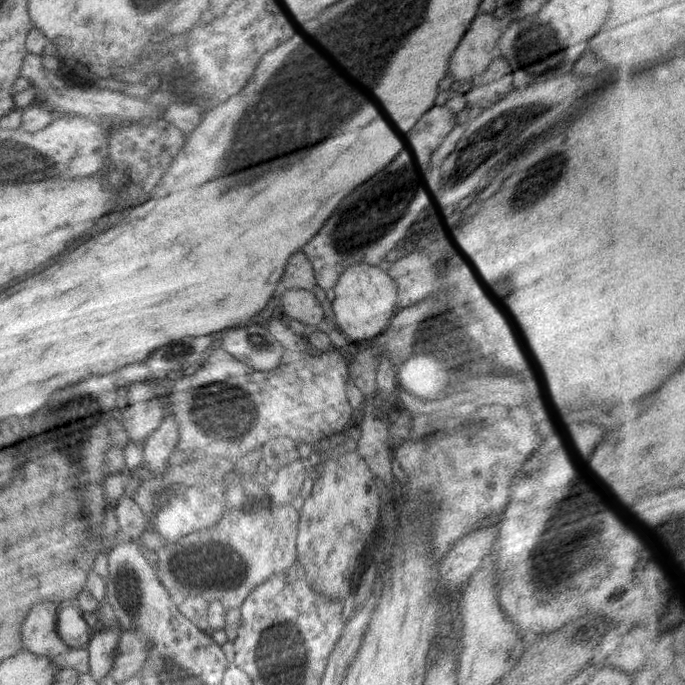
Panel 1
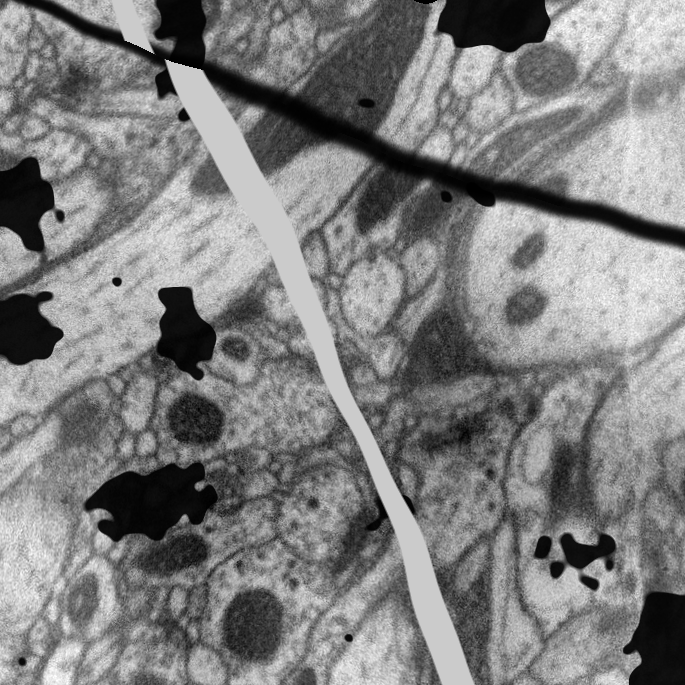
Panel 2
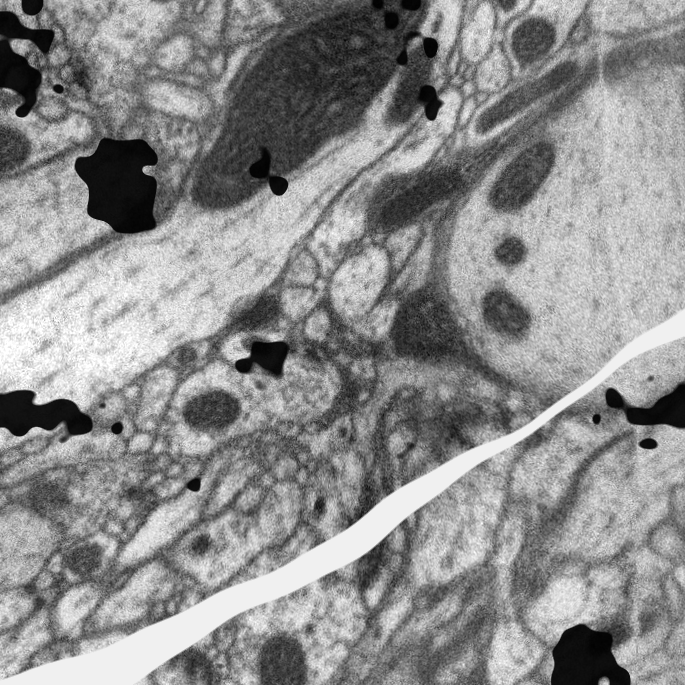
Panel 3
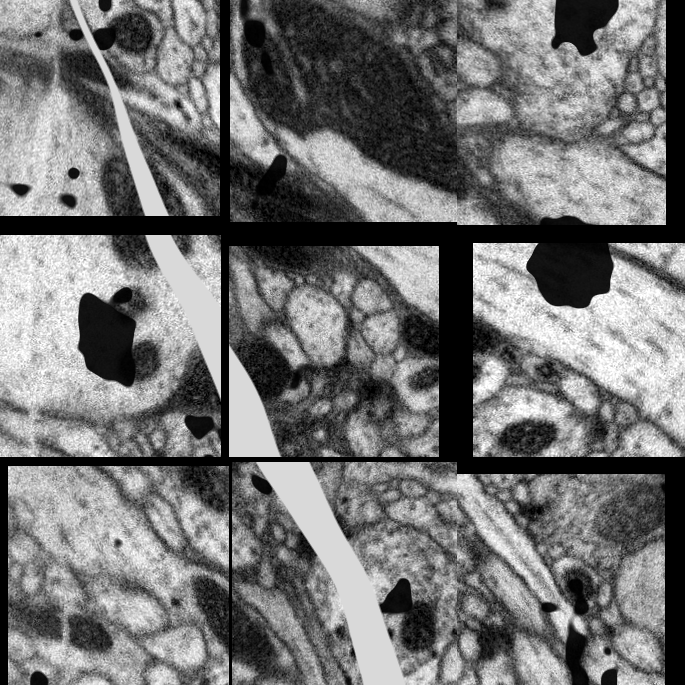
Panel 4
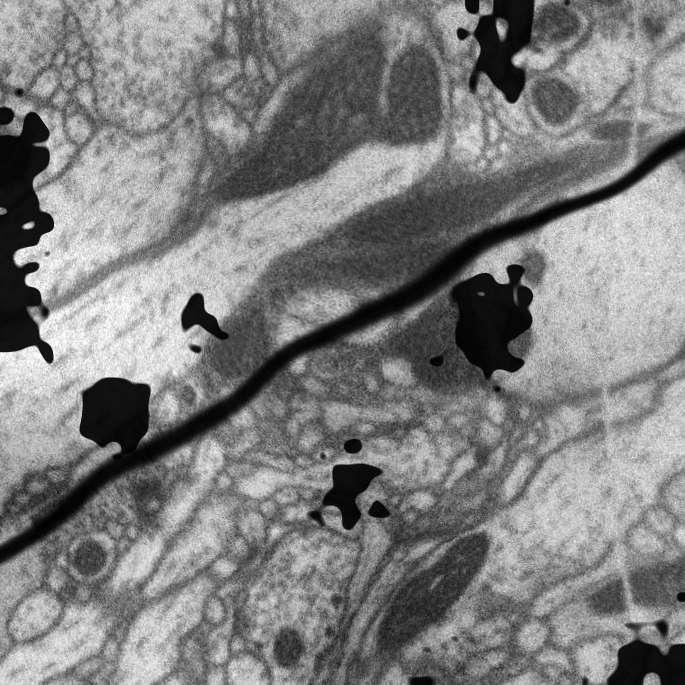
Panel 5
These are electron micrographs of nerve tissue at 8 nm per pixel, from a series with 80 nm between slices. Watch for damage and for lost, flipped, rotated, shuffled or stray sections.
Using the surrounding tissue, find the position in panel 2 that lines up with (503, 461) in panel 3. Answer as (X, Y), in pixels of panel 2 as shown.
(504, 449)

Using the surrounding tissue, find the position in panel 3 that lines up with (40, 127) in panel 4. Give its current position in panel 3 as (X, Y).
(614, 121)

